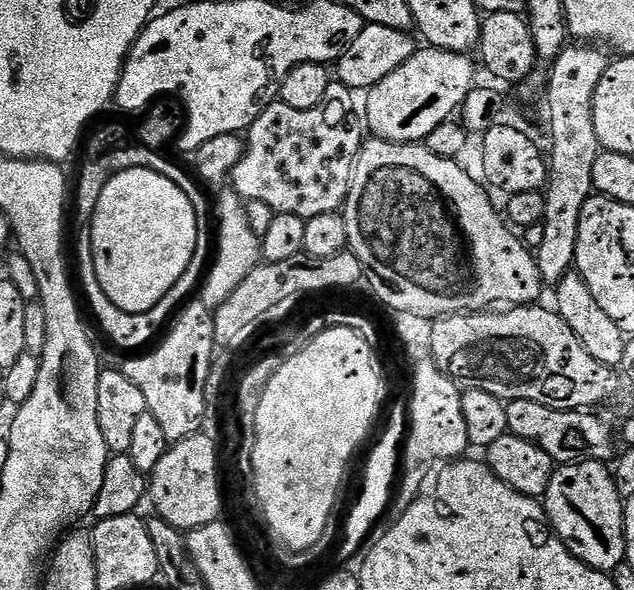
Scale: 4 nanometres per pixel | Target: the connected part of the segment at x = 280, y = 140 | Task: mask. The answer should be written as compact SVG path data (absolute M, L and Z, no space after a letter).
M330 83L323 103L319 103L319 107L311 107L311 111L287 107L287 103L278 99L267 106L247 130L242 158L231 174L232 192L242 202L266 205L274 214L286 213L308 219L324 213L336 213L344 206L345 196L349 194L353 164L363 144L361 129L363 133L362 122L354 110L352 90L346 85Z

